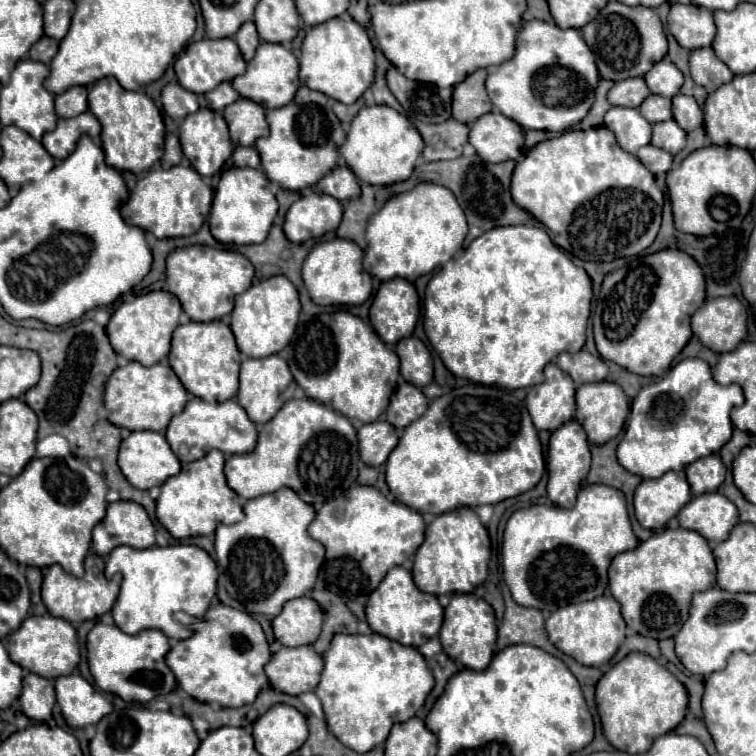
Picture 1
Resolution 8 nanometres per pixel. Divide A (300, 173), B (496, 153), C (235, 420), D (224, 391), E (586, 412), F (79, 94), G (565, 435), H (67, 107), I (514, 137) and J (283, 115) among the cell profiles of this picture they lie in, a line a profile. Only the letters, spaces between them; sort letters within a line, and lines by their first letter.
A J
B I
C
D
E
F H
G

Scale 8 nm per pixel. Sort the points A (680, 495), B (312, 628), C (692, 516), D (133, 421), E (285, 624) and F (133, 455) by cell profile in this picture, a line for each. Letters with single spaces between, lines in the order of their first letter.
A
B E
C
D
F

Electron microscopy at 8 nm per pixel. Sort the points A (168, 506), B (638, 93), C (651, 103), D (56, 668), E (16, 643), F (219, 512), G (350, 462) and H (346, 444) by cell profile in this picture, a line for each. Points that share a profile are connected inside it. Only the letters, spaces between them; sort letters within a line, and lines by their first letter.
A F
B
C
D E
G H

